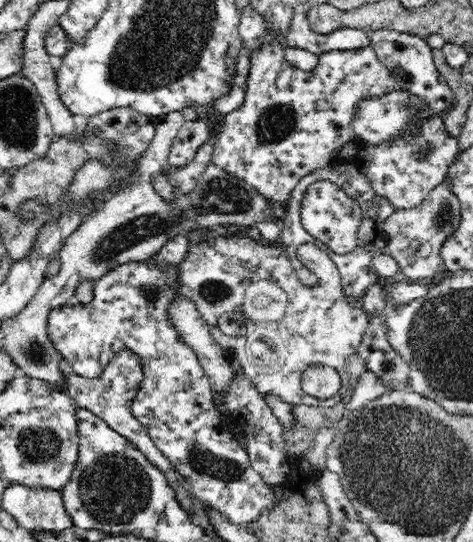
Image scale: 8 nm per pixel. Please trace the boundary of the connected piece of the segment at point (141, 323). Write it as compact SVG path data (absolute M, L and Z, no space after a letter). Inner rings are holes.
M182 233L177 237L169 238L169 240L161 246L161 248L150 258L150 261L139 260L137 262L127 262L109 270L109 273L103 274L99 280L95 280L93 284L93 298L89 302L79 302L75 305L65 304L65 306L59 306L59 308L53 308L47 316L48 324L48 340L52 343L52 347L57 349L60 356L64 359L64 365L71 370L73 370L80 377L85 378L95 378L104 372L104 369L111 363L111 360L122 352L122 350L127 349L132 354L138 356L138 362L141 363L143 380L140 383L140 390L138 394L133 398L132 401L132 413L133 416L145 427L147 434L151 437L154 445L162 452L162 456L165 456L175 469L181 473L182 480L189 484L189 488L192 489L192 494L197 497L200 501L205 502L205 504L212 506L220 510L222 516L226 518L229 522L233 524L249 525L249 522L257 521L265 510L275 506L277 502L277 494L275 494L275 489L273 489L273 484L266 483L261 479L260 475L251 467L250 460L247 451L243 449L239 442L234 438L233 434L230 434L229 429L227 429L226 423L222 422L220 408L217 407L215 403L215 391L212 384L212 380L209 376L205 375L203 366L197 358L197 355L193 353L193 350L189 345L183 343L183 339L179 336L179 332L175 329L172 322L170 322L170 316L168 315L169 305L183 297L186 293L186 289L183 286L183 282L180 280L179 273L177 274L177 288L174 286L169 286L165 280L164 274L169 267L175 267L178 270L178 266L181 261L185 258L186 252L188 251L189 240L187 236Z

